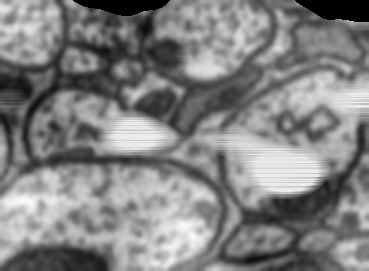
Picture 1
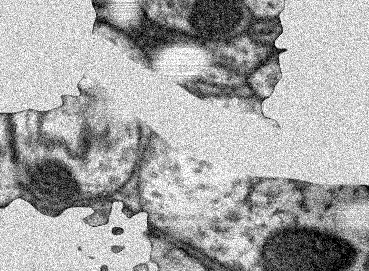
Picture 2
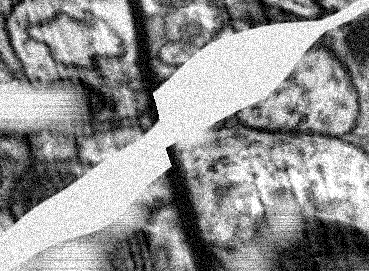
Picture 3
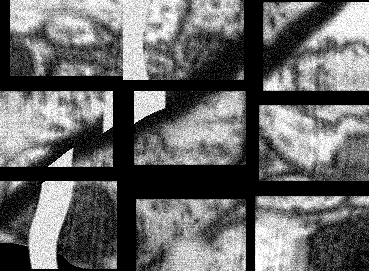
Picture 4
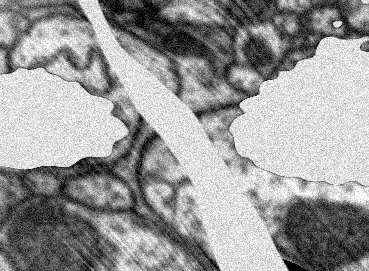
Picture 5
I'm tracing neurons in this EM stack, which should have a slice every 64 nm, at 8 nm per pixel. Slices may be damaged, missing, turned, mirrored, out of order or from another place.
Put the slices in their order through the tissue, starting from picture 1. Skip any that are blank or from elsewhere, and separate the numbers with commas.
1, 5, 3, 4, 2

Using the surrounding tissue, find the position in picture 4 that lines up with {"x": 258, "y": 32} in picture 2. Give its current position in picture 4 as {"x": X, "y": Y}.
{"x": 163, "y": 65}

